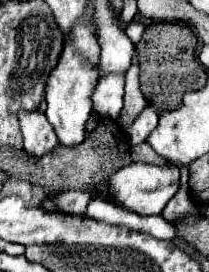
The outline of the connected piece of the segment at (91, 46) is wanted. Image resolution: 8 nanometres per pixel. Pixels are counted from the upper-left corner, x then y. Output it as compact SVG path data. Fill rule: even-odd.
M89 16L79 20L79 26L75 26L75 34L71 34L71 42L65 44L63 54L59 58L59 64L51 72L51 78L47 80L47 110L45 116L51 122L59 144L63 146L79 146L79 142L85 140L85 124L91 116L91 100L89 94L93 92L97 84L97 74L93 70L99 56L99 46L95 38L95 26Z

